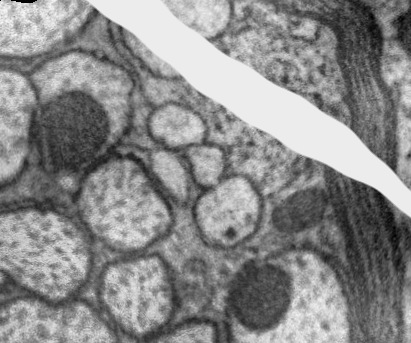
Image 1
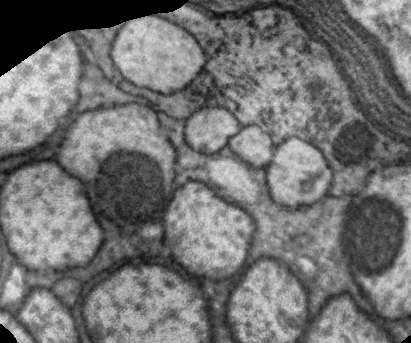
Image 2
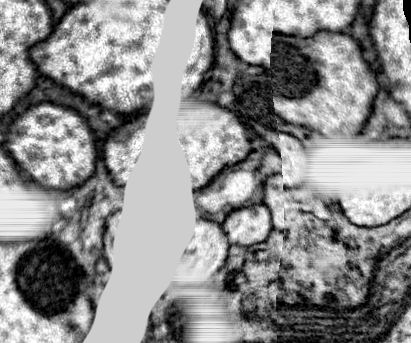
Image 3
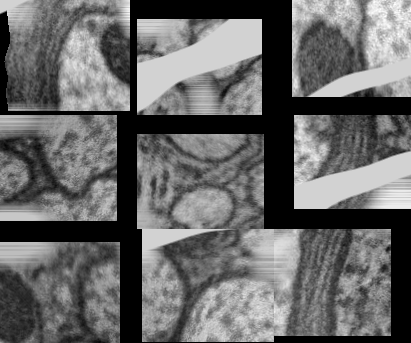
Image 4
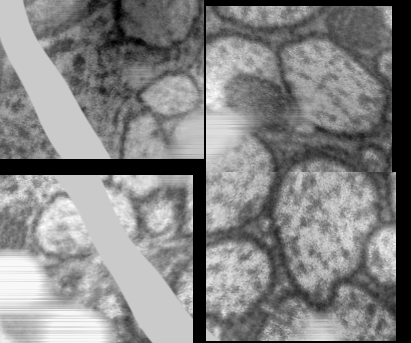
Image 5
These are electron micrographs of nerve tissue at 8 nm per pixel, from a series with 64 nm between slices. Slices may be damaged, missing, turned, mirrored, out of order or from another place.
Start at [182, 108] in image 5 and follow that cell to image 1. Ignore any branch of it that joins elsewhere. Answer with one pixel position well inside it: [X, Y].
[175, 127]

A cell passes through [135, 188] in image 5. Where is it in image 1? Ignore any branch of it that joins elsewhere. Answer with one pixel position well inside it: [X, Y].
[208, 165]

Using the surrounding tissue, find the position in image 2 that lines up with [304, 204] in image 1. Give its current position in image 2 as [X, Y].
[355, 134]

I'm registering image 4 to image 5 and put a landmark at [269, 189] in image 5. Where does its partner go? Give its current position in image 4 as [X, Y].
[176, 325]

